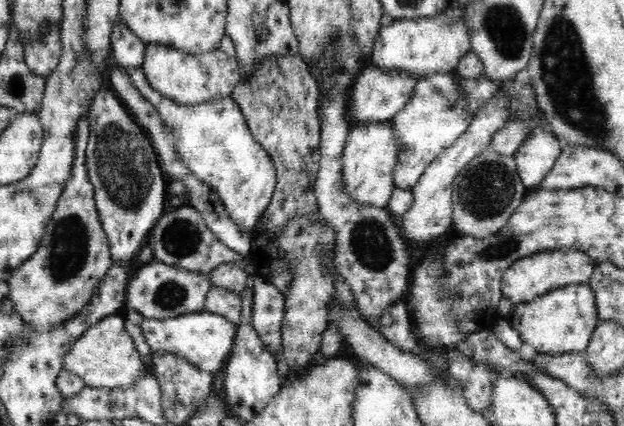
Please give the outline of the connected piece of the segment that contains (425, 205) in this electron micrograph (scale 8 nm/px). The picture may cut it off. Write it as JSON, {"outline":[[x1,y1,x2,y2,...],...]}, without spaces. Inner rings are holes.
{"outline":[[500,87,499,92,495,92,478,112,475,112,472,120,468,124,465,133,437,155,437,158,424,170,417,184,412,188,414,194,414,205,403,215,402,233,411,248,417,246,427,247,439,236,447,234,452,230,453,205,452,186,456,174,463,170,479,154,490,148,491,139,496,132,506,127,506,124,513,120,511,113,510,96,504,88]]}

